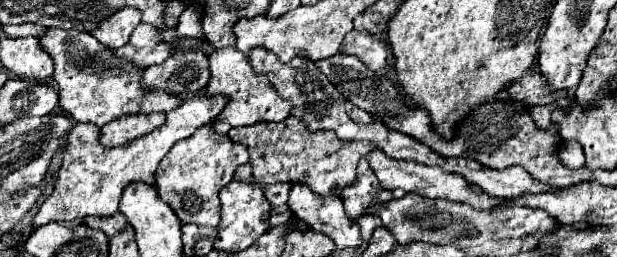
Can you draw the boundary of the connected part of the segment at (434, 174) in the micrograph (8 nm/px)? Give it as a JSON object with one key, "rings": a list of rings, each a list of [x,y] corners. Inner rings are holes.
{"rings":[[[374,148],[372,152],[368,152],[368,162],[370,162],[370,168],[374,170],[374,174],[378,176],[380,184],[386,188],[386,190],[406,190],[406,192],[416,192],[420,196],[426,196],[426,198],[448,198],[448,200],[454,200],[454,202],[464,202],[464,204],[470,204],[472,208],[476,210],[490,210],[494,206],[498,206],[498,198],[490,198],[488,194],[476,194],[476,192],[470,192],[468,190],[468,182],[458,176],[458,174],[450,174],[450,172],[444,172],[442,168],[436,168],[436,166],[424,166],[424,164],[418,164],[418,162],[406,162],[406,160],[394,160],[390,156],[386,156],[380,148]]]}

